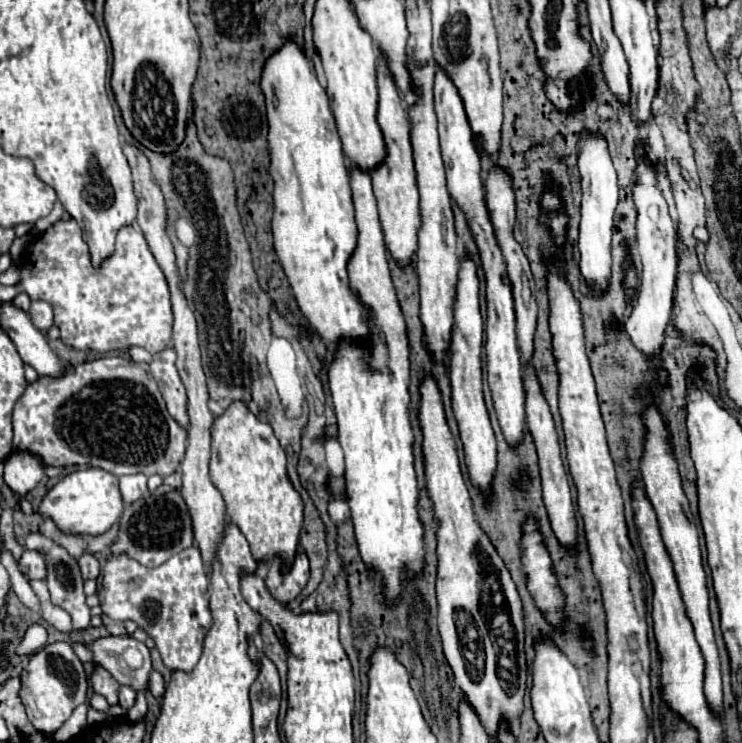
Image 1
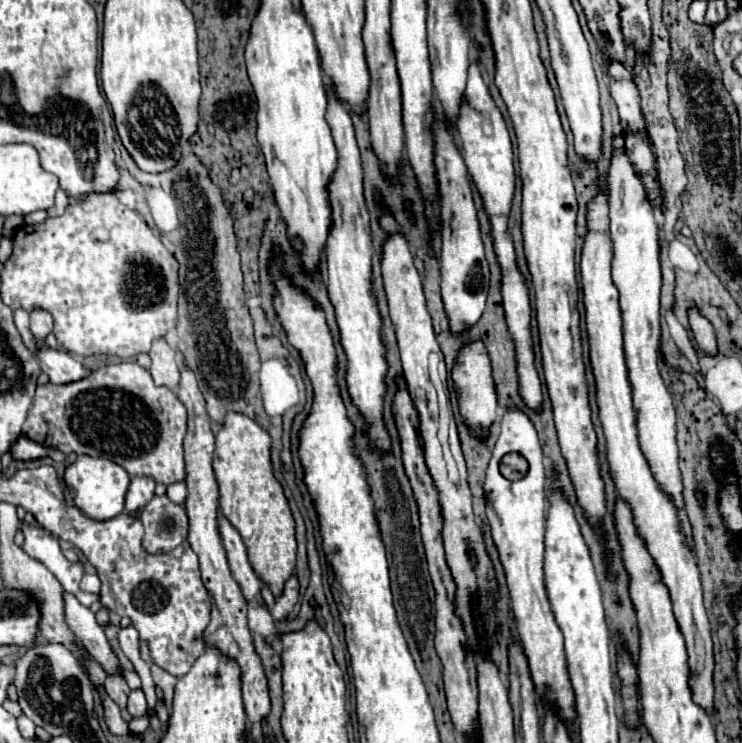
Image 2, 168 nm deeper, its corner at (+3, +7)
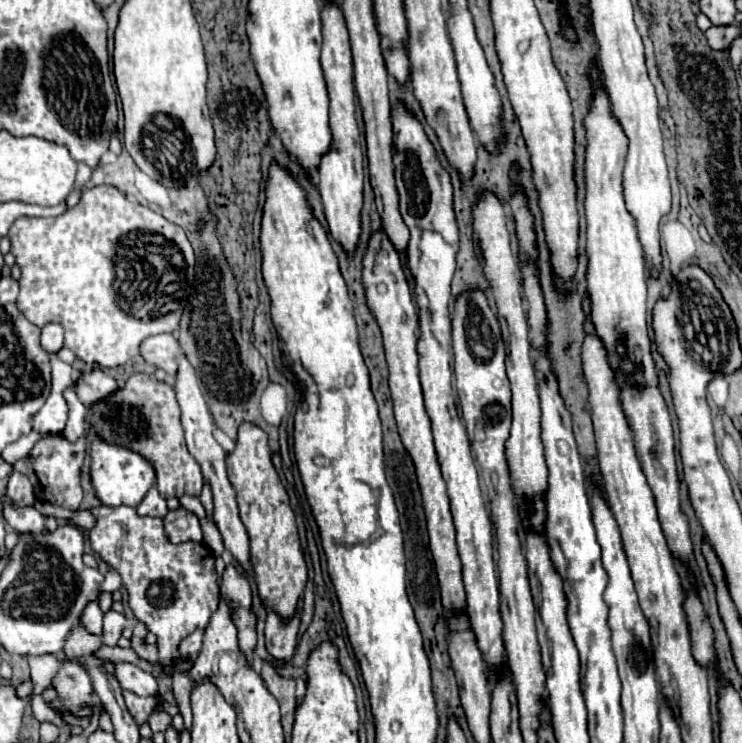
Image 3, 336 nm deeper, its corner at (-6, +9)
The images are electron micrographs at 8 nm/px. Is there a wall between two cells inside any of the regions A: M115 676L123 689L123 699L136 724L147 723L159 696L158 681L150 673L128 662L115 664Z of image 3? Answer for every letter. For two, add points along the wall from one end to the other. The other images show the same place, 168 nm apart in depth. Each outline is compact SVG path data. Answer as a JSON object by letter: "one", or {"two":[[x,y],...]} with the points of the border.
{"A":{"two":[[123,690],[127,689],[137,695],[150,696],[153,699]]}}

